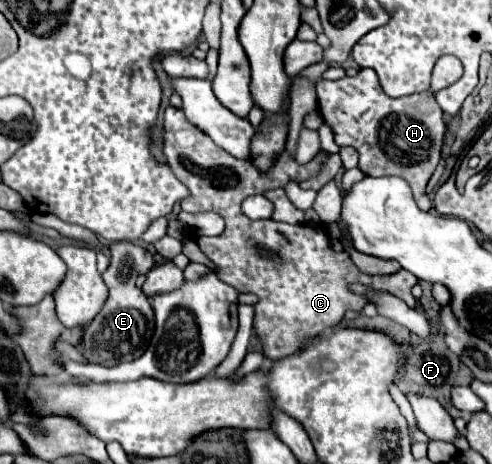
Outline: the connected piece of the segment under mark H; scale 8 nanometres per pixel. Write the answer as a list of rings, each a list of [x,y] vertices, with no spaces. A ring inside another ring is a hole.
[[[443,55],[433,68],[428,91],[391,98],[381,90],[377,74],[371,68],[361,68],[355,78],[345,76],[341,80],[319,80],[319,112],[325,124],[333,130],[335,144],[353,146],[359,152],[359,168],[363,174],[399,176],[407,180],[417,206],[427,212],[431,208],[431,200],[425,194],[425,186],[433,168],[437,168],[445,136],[443,112],[435,102],[434,94],[459,80],[462,74],[461,61],[453,55]]]

